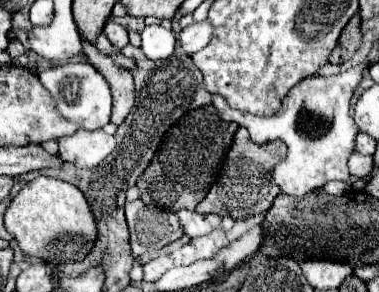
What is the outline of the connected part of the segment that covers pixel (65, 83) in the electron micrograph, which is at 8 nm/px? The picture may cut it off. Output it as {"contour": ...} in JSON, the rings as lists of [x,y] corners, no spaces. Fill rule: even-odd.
{"contour":[[[66,63],[60,67],[52,67],[48,71],[38,73],[40,83],[52,93],[56,99],[58,111],[80,129],[102,129],[108,123],[108,115],[112,109],[110,85],[104,75],[90,63]]]}

